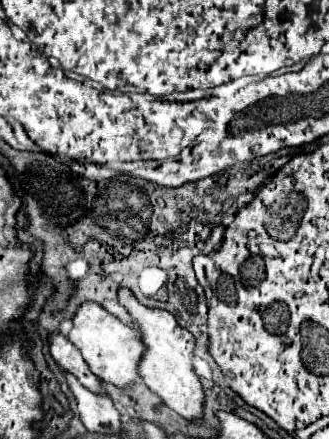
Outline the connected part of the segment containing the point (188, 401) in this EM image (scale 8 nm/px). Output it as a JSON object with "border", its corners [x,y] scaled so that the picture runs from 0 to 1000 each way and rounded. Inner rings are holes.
{"border":[[[359,656],[359,683],[383,702],[383,711],[401,720],[413,738],[413,756],[426,761],[432,784],[438,784],[438,802],[419,829],[419,852],[432,870],[468,897],[480,897],[511,929],[523,929],[547,948],[571,957],[614,948],[614,925],[620,925],[614,875],[578,820],[584,797],[590,797],[590,765],[565,747],[553,747],[511,706],[450,702],[426,692],[395,656]]]}

